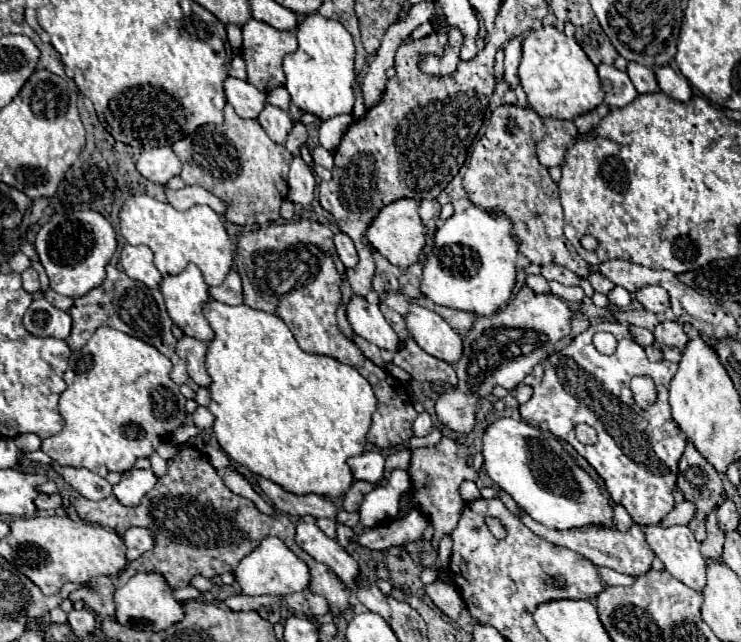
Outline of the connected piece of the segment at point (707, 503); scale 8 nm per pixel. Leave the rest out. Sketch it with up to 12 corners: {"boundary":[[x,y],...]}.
{"boundary":[[692,443],[678,463],[678,487],[698,515],[690,529],[706,539],[704,517],[724,497],[718,471]]}

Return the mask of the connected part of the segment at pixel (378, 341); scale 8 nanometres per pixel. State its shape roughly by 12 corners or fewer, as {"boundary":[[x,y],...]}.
{"boundary":[[364,297],[348,303],[356,335],[380,349],[398,351],[402,341],[378,305]]}

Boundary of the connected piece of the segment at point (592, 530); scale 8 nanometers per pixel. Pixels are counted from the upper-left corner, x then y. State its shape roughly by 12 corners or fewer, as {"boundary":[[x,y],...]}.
{"boundary":[[530,515],[522,523],[594,565],[640,577],[654,551],[640,525],[552,531]]}

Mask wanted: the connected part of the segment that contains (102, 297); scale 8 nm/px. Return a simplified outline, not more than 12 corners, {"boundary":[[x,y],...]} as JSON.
{"boundary":[[108,265],[70,309],[72,351],[110,325],[166,355],[188,381],[158,289]]}

